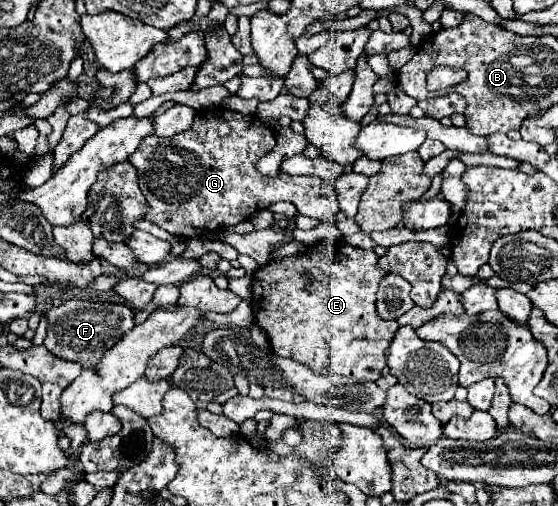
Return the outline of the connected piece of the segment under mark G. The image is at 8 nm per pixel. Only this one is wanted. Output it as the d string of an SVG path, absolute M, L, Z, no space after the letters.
M226 107L200 111L188 131L182 131L172 137L158 137L150 135L144 137L134 155L130 155L130 163L138 171L140 189L150 205L150 211L146 213L146 219L168 231L170 235L192 239L202 233L214 233L218 229L234 227L246 219L250 219L256 211L270 207L278 201L290 201L296 205L300 215L318 219L322 223L334 223L334 217L338 213L338 195L336 187L328 179L320 177L294 177L286 175L286 183L282 175L266 177L256 169L256 163L260 157L270 153L276 145L274 131L260 123L254 115L240 115L236 111L230 111Z

